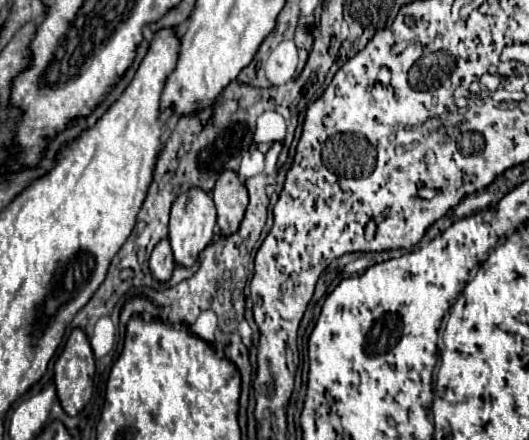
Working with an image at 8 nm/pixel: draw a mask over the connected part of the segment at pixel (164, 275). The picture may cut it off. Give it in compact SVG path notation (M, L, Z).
M163 239L161 243L157 243L157 247L153 249L153 253L149 257L149 271L151 271L151 275L153 275L155 281L165 283L165 281L171 279L173 269L175 269L173 253L171 253L169 241Z

